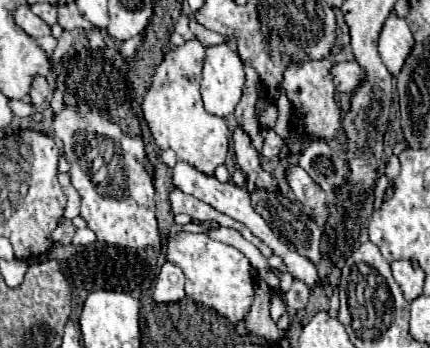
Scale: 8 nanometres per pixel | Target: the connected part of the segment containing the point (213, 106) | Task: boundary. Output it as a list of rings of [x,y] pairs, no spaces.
[[[225,43],[207,47],[207,59],[203,65],[201,97],[207,113],[217,117],[233,115],[245,83],[243,63],[235,51]]]

